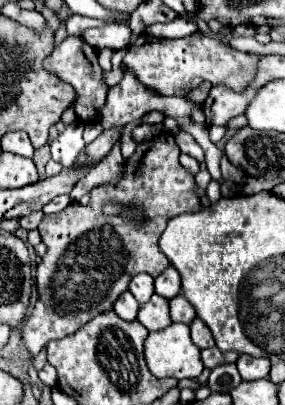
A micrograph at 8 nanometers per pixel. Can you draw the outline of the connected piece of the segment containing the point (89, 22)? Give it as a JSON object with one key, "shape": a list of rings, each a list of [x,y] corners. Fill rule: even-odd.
{"shape":[[[70,16],[66,20],[66,32],[70,36],[82,36],[84,30],[98,28],[98,26],[104,26],[104,22],[102,20],[92,20],[92,18],[86,18],[86,16]]]}

